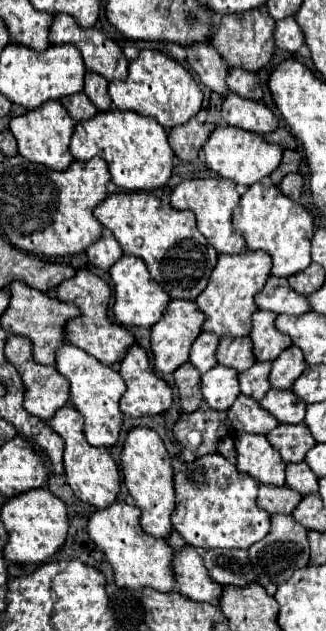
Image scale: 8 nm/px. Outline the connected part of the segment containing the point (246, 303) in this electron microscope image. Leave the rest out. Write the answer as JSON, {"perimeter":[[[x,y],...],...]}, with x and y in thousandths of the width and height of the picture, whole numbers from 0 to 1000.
{"perimeter":[[[813,398],[672,404],[629,461],[617,461],[617,468],[598,474],[604,487],[629,496],[623,525],[660,528],[666,534],[752,534],[764,528],[770,496],[788,493],[776,471],[813,452],[825,426],[831,426],[831,410]]]}

